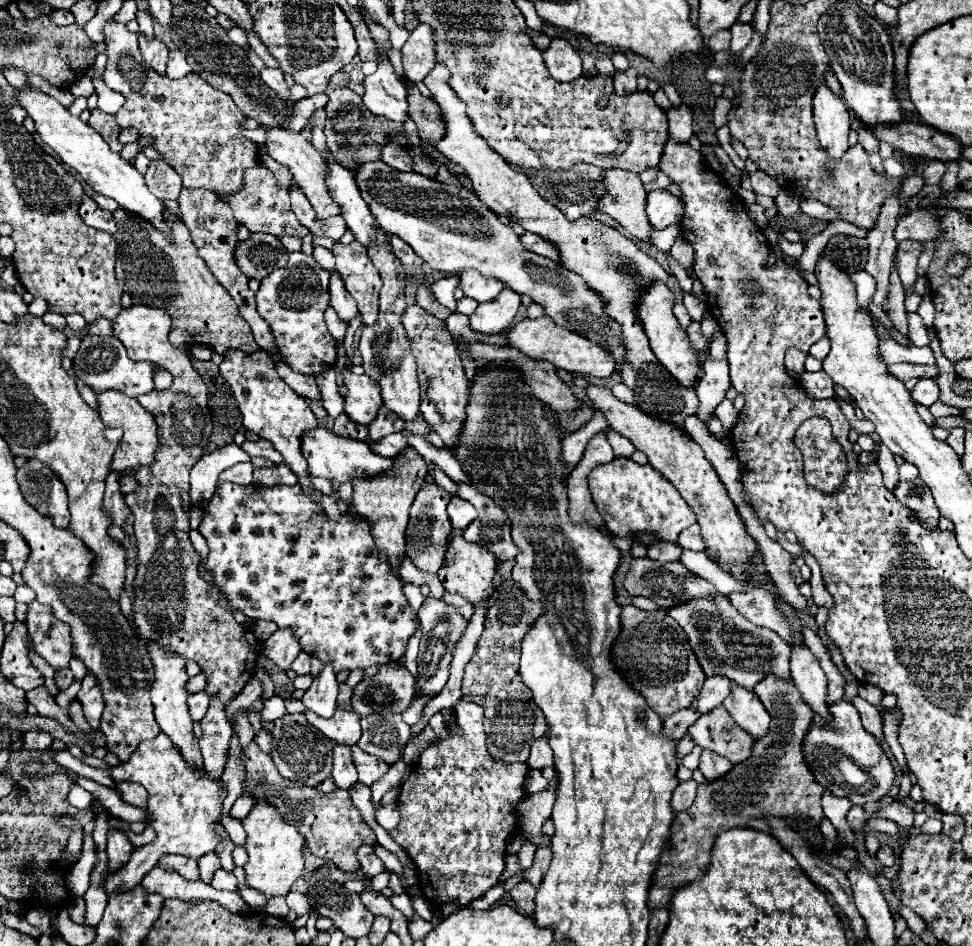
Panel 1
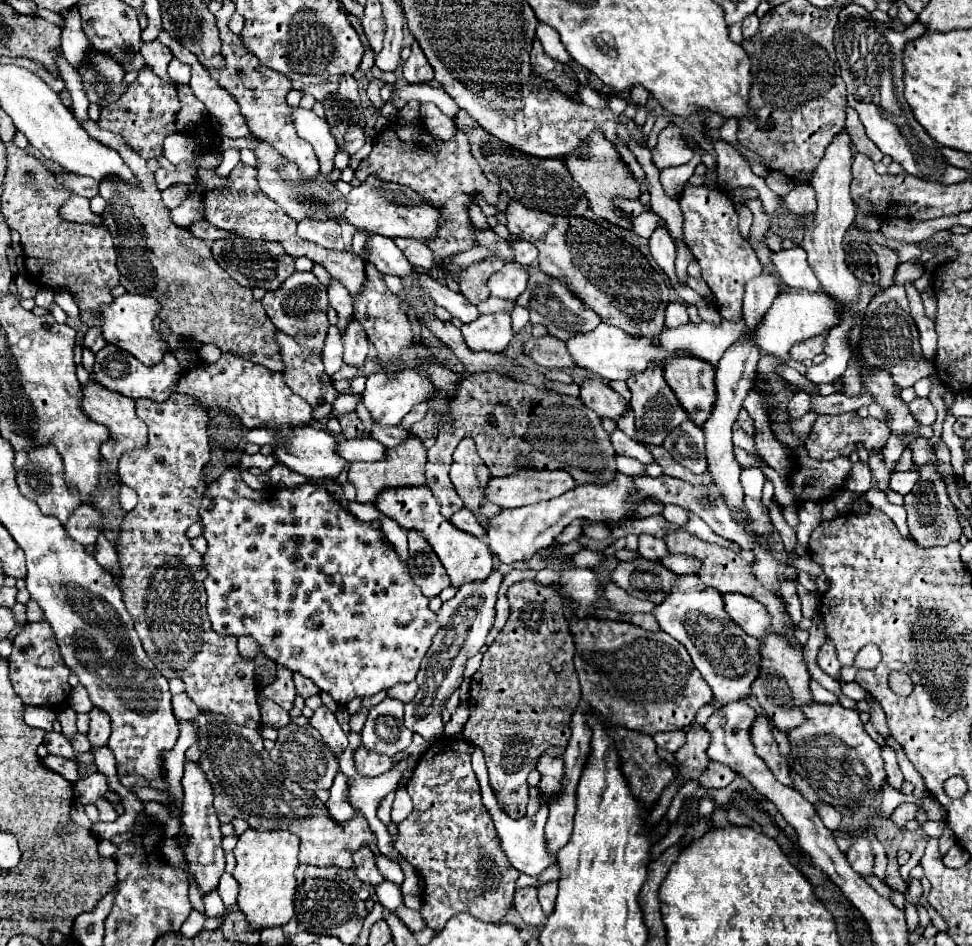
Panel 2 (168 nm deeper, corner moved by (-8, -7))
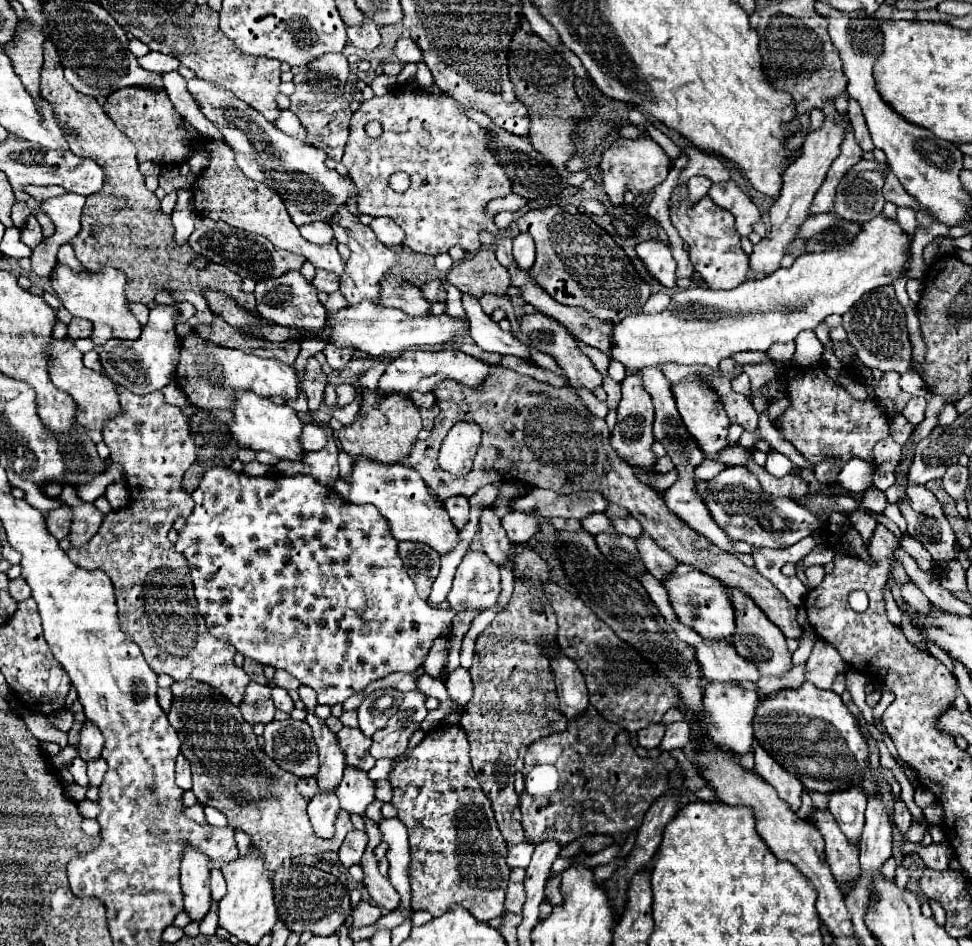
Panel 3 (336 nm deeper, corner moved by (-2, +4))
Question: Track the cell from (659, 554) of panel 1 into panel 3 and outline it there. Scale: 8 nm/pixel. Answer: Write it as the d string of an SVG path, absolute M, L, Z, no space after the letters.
M628 515L628 517L624 517L624 519L614 519L612 523L614 523L614 527L616 527L618 533L630 535L632 539L638 539L638 537L642 535L642 531L644 531L642 525L638 523L638 519L634 519L632 515Z

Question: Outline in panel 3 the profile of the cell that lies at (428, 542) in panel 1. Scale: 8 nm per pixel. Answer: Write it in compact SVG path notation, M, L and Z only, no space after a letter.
M402 541L398 547L398 553L400 553L400 559L404 561L408 575L416 583L418 595L422 599L428 599L432 583L440 573L440 555L432 547L426 547L424 543L414 543L414 541Z

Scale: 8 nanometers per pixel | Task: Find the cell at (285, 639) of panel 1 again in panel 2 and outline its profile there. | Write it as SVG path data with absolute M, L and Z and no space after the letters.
M278 666L276 680L272 684L262 687L259 693L262 696L266 696L266 698L270 698L270 700L274 700L286 712L290 712L294 708L294 698L296 698L292 672L286 670L284 666Z

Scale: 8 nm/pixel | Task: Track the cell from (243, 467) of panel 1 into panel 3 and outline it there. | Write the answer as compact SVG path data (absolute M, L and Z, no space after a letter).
M256 460L244 465L244 473L248 473L250 476L266 476L269 472L270 467L268 465L259 463Z

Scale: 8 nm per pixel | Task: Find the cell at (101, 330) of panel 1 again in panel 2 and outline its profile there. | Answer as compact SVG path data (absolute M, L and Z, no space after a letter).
M94 326L88 328L88 332L86 332L86 336L84 336L84 346L86 346L88 350L92 350L94 354L106 346L106 340L102 338L102 332L100 332L98 326L96 326L96 328L94 328Z

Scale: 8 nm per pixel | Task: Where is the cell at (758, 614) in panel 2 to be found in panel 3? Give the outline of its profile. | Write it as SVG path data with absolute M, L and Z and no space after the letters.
M678 563L678 567L674 569L674 575L670 575L670 579L666 579L664 583L670 603L678 615L678 619L692 627L696 633L700 633L702 637L728 637L734 633L736 629L736 615L734 615L734 605L732 605L732 595L730 589L726 589L724 583L720 583L718 579L696 571L690 565Z

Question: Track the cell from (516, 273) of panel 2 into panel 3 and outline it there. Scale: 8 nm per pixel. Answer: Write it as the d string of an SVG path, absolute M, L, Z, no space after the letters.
M518 235L514 239L514 265L518 271L528 271L534 265L534 241L530 235Z

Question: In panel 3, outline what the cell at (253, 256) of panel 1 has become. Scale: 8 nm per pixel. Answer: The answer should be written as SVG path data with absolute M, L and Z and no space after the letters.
M206 217L196 221L196 229L190 235L188 243L196 253L208 257L210 261L228 267L230 271L234 271L240 277L252 277L256 281L284 275L290 269L300 269L304 263L302 255L294 255L290 251L278 249L262 235L250 235L250 233L244 233L244 231L238 231L238 229L226 225L224 221L212 221Z

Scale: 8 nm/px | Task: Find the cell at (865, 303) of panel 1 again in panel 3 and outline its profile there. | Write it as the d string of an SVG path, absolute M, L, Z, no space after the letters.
M900 207L898 209L898 223L900 223L902 231L908 235L908 239L912 239L914 233L916 233L916 217L914 217L914 211L910 211L906 207Z

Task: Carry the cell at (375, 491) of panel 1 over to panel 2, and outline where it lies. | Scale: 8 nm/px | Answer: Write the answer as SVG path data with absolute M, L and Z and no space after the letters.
M408 438L408 442L402 442L396 448L388 448L388 454L380 462L354 462L350 464L348 470L348 480L356 488L356 500L360 502L374 502L374 498L386 490L386 488L400 488L400 486L424 486L426 476L424 476L424 466L426 466L426 448L422 440Z

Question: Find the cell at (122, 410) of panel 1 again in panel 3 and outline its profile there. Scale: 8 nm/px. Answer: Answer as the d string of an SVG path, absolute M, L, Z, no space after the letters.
M54 341L54 347L50 349L50 357L52 357L52 361L48 365L48 371L50 371L52 383L74 399L74 403L78 405L76 421L86 429L88 437L94 443L100 443L104 423L108 423L110 419L114 419L116 415L122 413L116 385L104 373L96 373L96 371L88 369L82 363L82 353L72 345L72 341Z

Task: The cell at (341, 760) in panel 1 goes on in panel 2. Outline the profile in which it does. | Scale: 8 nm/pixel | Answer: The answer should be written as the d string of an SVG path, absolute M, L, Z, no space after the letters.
M342 772L336 774L334 784L330 788L330 798L326 802L328 808L328 816L340 824L348 822L354 818L354 808L348 804L348 784L346 784L346 776Z

